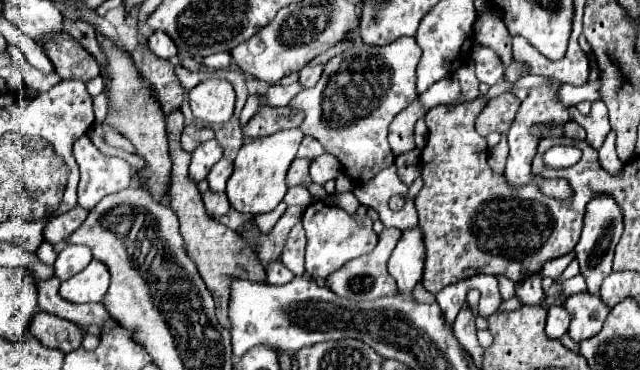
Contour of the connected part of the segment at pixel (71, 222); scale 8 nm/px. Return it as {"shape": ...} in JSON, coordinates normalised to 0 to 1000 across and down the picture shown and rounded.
{"shape":[[[114,559],[111,570],[105,570],[98,581],[80,586],[73,597],[73,608],[67,614],[67,641],[73,657],[89,662],[89,657],[102,651],[117,619],[123,619],[133,592],[136,592],[136,570],[130,559]]]}

